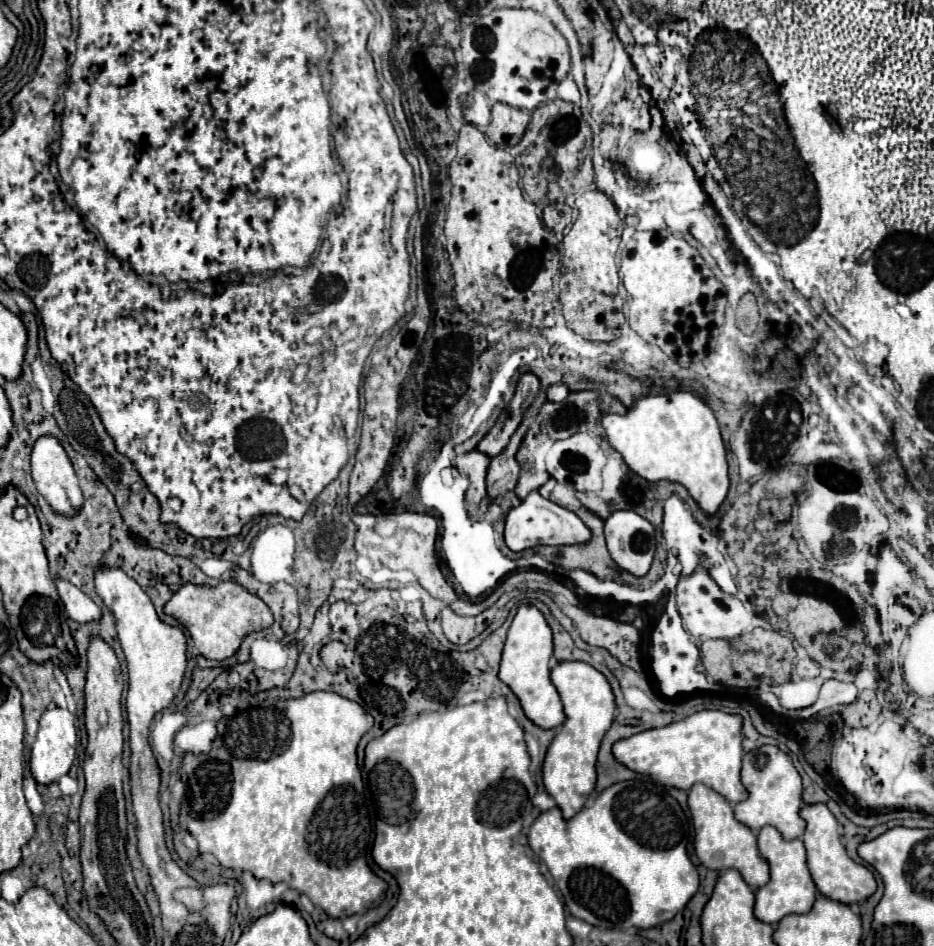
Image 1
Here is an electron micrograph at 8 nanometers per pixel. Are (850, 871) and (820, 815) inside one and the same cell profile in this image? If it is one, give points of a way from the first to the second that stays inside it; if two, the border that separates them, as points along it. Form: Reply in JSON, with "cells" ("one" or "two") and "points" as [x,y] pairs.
{"cells":"one","points":[[834,848]]}

